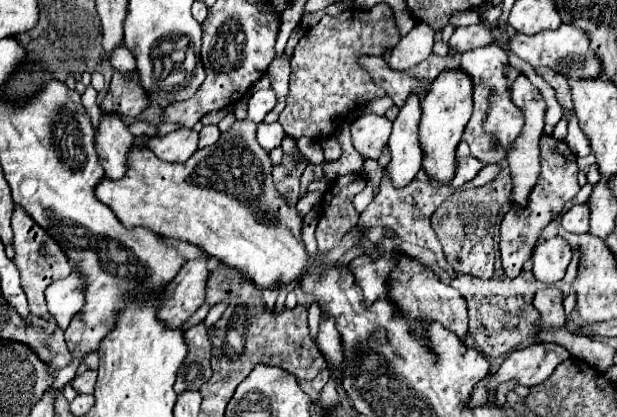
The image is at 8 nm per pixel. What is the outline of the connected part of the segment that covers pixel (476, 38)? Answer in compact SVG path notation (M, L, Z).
M480 22L480 24L474 24L474 26L456 28L456 32L452 34L448 44L450 44L450 48L456 48L462 54L462 52L474 50L474 48L490 46L490 44L494 44L494 40L492 40L490 26Z

